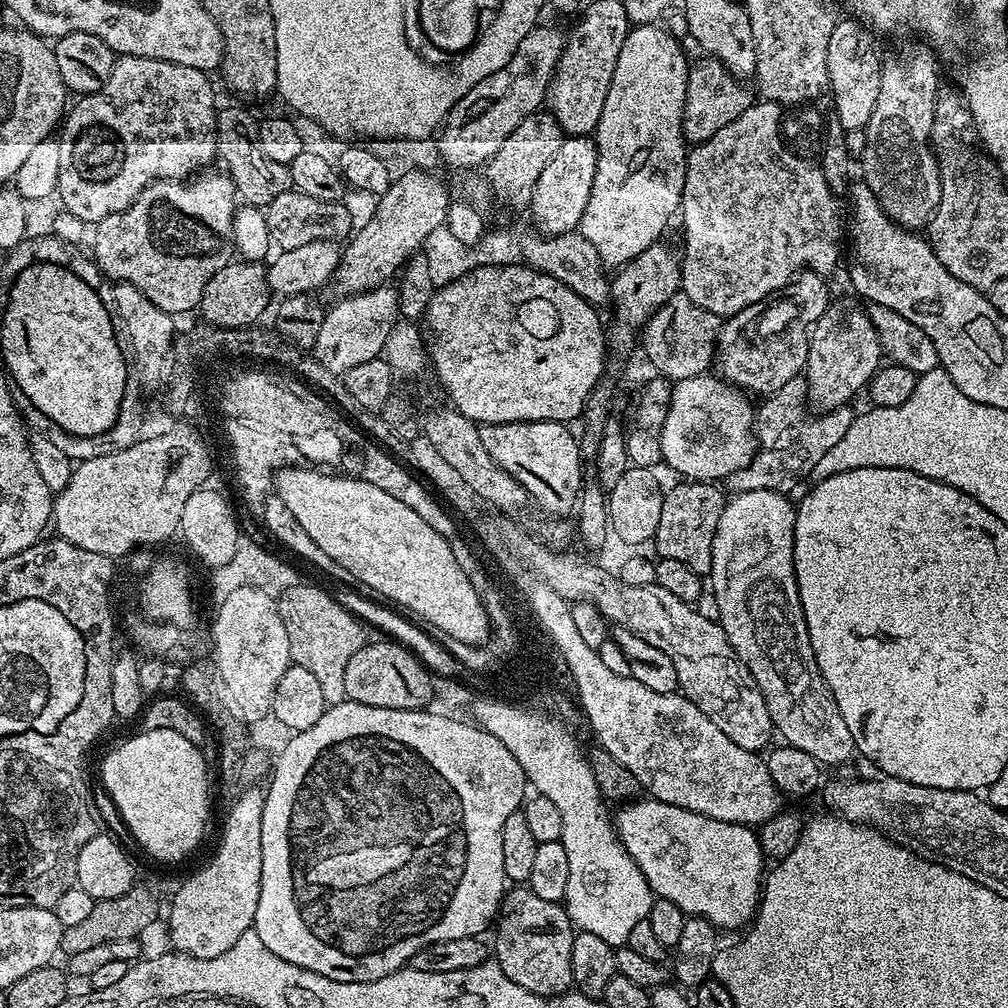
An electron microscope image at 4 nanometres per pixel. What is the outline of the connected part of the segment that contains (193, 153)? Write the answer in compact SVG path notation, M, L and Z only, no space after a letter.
M120 56L116 65L112 68L110 78L106 78L106 86L102 90L91 92L88 96L80 96L77 104L73 103L67 109L62 121L62 131L59 133L60 153L58 154L58 200L61 200L63 211L69 212L75 218L81 220L86 226L95 226L102 218L110 214L118 214L126 210L146 190L148 184L155 180L187 180L193 174L201 171L200 164L208 164L217 159L216 148L216 117L218 115L218 103L216 96L212 93L212 84L209 73L202 70L194 70L194 66L182 66L174 62L162 62L154 58L142 58L141 56Z

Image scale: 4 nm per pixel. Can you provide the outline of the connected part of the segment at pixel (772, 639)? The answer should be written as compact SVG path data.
M750 490L749 492L737 492L729 495L724 502L724 509L722 514L718 518L718 526L716 527L716 533L714 534L714 546L712 547L712 570L710 573L710 581L712 580L712 596L716 599L716 612L715 615L718 617L718 622L722 626L722 630L726 634L726 638L730 642L730 646L734 650L734 654L743 664L744 668L754 678L754 682L758 686L758 690L764 695L764 701L766 702L766 710L770 710L770 718L772 719L773 729L778 733L779 739L785 744L792 744L798 750L806 750L806 754L810 754L810 758L814 758L822 766L828 766L828 764L844 764L851 756L857 755L856 743L854 738L850 734L850 726L846 726L846 721L842 718L842 714L838 710L838 702L834 702L834 694L826 686L826 682L822 678L822 674L818 670L818 662L814 658L814 646L810 646L810 634L806 630L806 618L802 614L802 602L798 598L798 582L796 581L796 575L794 574L794 522L796 521L796 509L793 501L788 501L789 497L782 492L771 492L770 490Z

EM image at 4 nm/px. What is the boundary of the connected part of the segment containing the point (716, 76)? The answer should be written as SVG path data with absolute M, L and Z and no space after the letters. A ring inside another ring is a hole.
M705 55L704 60L693 59L688 66L686 106L682 110L682 130L685 141L695 146L714 138L722 126L730 126L734 118L742 115L754 103L754 92L745 81L737 80L720 60ZM752 92L753 96L752 96Z

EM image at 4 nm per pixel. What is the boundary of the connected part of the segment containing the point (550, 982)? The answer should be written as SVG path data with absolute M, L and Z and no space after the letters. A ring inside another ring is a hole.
M516 886L505 895L504 899L500 901L500 910L498 919L494 924L494 932L496 928L496 948L494 944L494 959L500 965L500 969L506 974L506 978L510 978L510 982L514 982L518 986L522 986L522 990L526 990L535 996L547 996L549 998L554 996L562 996L565 992L573 987L571 976L571 944L574 935L574 927L572 920L568 916L568 909L564 907L563 903L555 904L554 902L546 902L546 898L538 898L538 894L534 894L526 886Z

